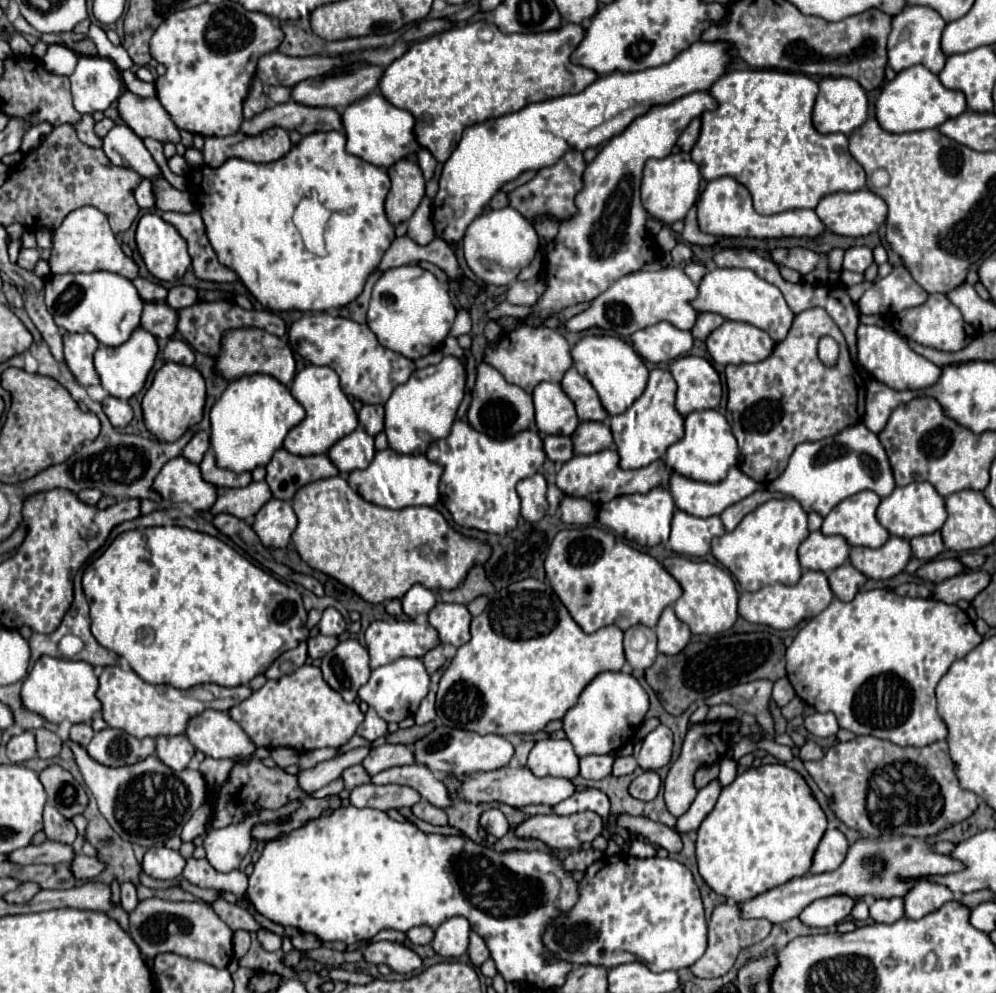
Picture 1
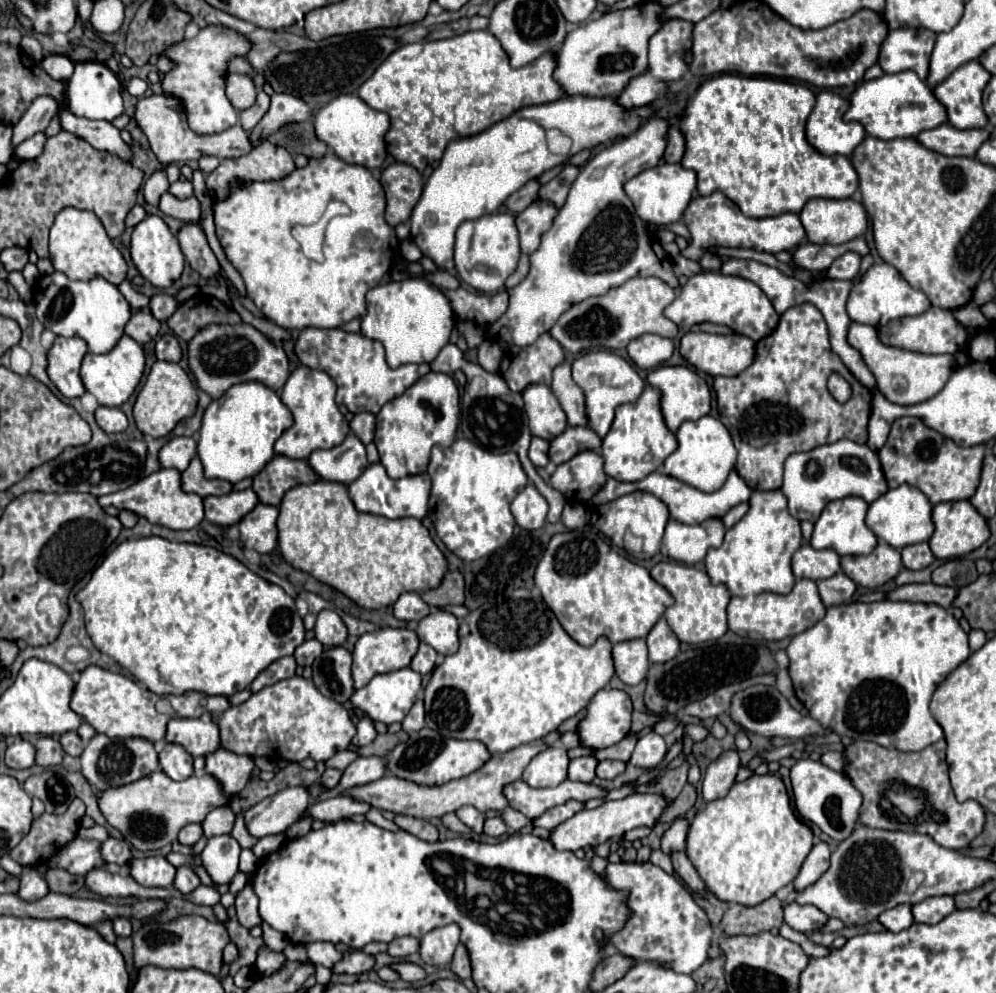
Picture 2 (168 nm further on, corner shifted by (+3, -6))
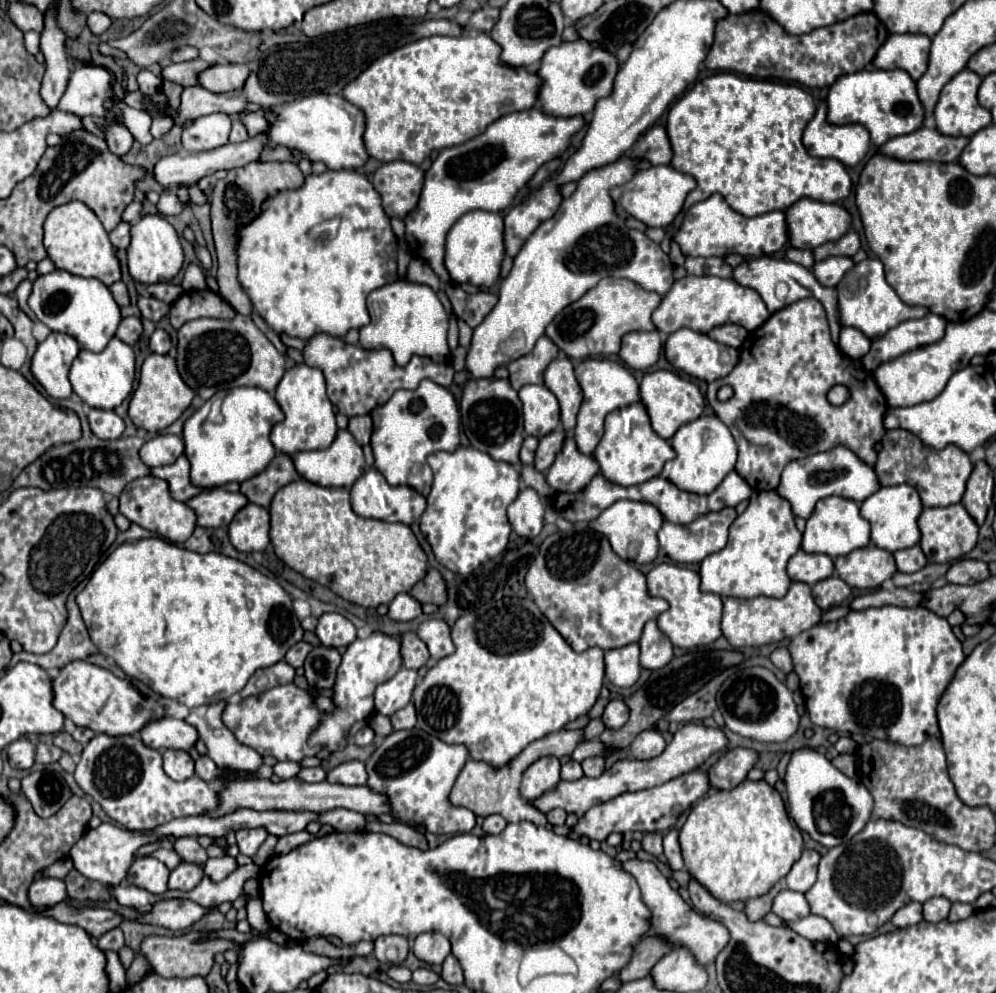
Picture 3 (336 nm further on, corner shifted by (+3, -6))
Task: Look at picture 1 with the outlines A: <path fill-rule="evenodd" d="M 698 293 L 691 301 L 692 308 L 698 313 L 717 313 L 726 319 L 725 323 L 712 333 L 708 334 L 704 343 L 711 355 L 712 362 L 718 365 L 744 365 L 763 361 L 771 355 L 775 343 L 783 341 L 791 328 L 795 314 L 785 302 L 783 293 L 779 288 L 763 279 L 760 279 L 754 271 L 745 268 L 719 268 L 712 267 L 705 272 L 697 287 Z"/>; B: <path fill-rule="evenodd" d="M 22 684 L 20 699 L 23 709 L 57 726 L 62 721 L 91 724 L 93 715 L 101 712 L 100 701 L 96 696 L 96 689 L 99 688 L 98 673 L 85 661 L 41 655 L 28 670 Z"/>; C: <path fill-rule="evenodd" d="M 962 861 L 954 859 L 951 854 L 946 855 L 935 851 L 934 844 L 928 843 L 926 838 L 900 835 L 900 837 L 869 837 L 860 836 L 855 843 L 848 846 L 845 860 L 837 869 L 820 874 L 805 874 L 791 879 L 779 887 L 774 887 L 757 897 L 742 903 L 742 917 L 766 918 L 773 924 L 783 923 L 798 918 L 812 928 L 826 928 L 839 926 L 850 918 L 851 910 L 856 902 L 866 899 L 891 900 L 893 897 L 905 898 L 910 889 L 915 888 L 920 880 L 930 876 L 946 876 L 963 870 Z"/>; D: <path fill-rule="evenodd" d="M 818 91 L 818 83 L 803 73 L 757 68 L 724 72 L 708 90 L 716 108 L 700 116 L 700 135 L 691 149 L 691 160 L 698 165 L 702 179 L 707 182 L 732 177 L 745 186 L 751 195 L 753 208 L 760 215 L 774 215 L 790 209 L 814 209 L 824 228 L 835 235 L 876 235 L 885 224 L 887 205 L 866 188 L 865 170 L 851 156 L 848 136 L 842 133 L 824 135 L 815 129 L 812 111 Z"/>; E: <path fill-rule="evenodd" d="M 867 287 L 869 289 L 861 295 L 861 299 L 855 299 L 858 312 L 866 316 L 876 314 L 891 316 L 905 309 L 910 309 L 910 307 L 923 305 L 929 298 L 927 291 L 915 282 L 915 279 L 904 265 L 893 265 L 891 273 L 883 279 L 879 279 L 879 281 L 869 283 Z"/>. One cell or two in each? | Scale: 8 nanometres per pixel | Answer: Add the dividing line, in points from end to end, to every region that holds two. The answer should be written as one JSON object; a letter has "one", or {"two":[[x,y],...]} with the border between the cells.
{"A":{"two":[[726,320],[748,322],[757,326],[764,330],[775,342]]},"B":"one","C":{"two":[[855,902],[846,895],[825,896],[813,900],[798,917]]},"D":{"two":[[865,188],[825,194],[816,203],[814,208]]},"E":"one"}

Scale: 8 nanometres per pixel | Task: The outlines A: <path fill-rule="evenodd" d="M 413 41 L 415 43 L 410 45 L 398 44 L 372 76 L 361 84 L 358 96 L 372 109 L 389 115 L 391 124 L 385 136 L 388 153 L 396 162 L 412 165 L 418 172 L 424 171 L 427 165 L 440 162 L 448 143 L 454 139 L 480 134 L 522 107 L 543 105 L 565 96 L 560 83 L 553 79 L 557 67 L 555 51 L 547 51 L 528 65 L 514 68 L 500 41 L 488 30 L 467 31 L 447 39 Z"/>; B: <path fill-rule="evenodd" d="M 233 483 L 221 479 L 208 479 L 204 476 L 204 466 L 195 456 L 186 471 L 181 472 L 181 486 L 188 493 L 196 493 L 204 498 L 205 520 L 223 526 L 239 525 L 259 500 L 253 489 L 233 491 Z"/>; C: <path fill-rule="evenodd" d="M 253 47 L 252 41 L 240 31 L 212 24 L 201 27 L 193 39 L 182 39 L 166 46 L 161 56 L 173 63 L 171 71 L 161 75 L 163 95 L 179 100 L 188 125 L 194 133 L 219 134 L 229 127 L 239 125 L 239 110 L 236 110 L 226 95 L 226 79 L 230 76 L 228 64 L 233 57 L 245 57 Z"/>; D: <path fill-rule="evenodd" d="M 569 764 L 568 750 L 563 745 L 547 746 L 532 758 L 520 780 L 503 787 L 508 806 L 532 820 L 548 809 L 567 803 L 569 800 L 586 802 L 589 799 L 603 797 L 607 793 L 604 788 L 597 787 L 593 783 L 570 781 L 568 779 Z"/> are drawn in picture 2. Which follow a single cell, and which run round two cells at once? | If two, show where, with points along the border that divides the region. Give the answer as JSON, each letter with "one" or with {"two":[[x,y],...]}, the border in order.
{"A":"one","B":{"two":[[232,489],[225,494],[208,495],[204,498]]},"C":"one","D":{"two":[[521,778],[535,787],[556,786],[567,778]]}}

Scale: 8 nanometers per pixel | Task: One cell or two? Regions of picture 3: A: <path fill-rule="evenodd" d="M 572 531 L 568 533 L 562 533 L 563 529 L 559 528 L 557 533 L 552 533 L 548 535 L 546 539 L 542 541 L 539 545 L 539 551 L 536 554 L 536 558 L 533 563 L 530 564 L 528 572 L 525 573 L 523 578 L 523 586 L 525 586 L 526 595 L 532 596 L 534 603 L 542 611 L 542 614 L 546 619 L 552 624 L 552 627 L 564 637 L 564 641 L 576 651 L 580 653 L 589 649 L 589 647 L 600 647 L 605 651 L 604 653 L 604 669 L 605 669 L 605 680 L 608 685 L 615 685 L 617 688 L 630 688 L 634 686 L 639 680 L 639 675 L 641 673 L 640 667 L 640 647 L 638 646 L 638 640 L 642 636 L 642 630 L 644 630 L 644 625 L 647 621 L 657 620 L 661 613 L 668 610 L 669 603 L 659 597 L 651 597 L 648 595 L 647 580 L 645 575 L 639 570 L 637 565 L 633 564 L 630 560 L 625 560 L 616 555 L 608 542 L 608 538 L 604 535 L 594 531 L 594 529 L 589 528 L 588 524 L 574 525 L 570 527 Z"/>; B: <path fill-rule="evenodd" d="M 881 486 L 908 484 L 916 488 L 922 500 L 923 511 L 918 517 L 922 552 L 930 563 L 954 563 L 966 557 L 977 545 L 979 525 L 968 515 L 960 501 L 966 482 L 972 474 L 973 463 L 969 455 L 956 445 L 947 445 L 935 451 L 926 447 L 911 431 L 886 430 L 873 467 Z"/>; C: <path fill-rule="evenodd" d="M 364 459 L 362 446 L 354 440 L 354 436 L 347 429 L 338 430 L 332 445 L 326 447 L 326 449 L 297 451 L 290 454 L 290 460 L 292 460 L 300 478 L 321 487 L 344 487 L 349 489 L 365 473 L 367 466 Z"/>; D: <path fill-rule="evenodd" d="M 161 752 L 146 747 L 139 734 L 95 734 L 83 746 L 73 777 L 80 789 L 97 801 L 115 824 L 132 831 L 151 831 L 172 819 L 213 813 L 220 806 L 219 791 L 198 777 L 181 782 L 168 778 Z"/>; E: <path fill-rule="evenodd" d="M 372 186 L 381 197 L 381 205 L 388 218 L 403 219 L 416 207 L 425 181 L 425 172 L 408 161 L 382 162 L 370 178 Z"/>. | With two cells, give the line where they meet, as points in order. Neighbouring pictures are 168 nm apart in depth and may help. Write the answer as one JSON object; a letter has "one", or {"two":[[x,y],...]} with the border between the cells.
{"A":{"two":[[637,644],[630,642],[605,651]]},"B":{"two":[[959,503],[955,502],[945,506],[923,508]]},"C":"one","D":"one","E":"one"}

